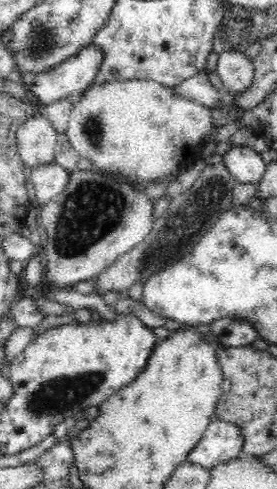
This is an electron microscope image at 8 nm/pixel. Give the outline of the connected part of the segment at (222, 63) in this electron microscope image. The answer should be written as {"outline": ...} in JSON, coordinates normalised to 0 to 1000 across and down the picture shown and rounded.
{"outline":[[[859,104],[798,106],[776,143],[805,168],[805,184],[841,196],[895,184],[917,160],[913,127]]]}

